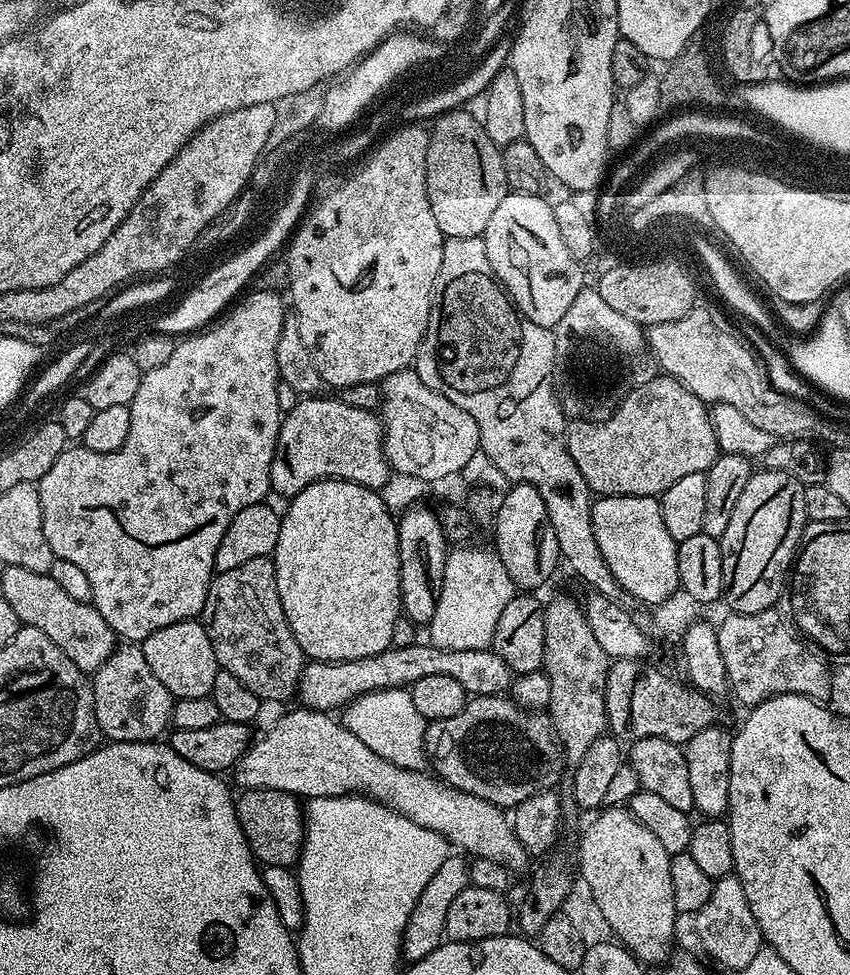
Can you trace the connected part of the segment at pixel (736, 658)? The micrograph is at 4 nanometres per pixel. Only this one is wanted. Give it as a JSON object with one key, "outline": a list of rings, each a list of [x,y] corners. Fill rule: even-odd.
{"outline":[[[769,610],[758,614],[732,612],[718,624],[718,650],[726,662],[726,674],[733,692],[742,703],[755,706],[771,696],[794,694],[817,702],[832,695],[833,669],[801,637],[791,623]]]}

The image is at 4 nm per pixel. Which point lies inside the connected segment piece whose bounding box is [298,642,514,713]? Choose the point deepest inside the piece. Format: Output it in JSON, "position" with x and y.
{"position":[324,685]}

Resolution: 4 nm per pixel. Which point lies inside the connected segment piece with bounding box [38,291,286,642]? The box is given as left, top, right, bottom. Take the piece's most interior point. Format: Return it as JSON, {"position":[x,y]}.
{"position":[144,522]}

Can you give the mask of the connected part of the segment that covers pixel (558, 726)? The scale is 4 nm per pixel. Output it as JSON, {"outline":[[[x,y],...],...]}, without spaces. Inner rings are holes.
{"outline":[[[556,596],[547,601],[544,610],[544,667],[542,671],[548,675],[550,682],[550,702],[546,709],[550,723],[562,741],[562,756],[572,766],[579,764],[582,754],[590,750],[590,746],[600,736],[605,735],[608,724],[608,664],[610,658],[598,646],[598,638],[594,638],[594,630],[590,630],[587,611],[576,600],[568,596]]]}

